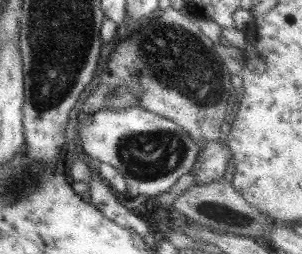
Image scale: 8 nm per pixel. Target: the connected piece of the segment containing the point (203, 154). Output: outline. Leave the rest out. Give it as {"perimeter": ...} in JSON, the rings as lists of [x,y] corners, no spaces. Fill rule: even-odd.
{"perimeter":[[[208,141],[198,151],[194,166],[189,170],[194,176],[194,185],[208,184],[222,177],[228,168],[228,162],[232,158],[230,150],[225,144],[216,141]]]}

